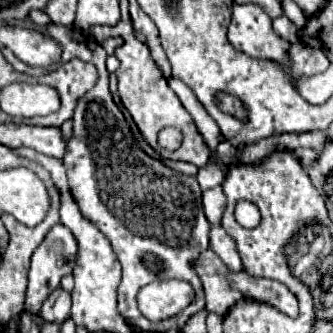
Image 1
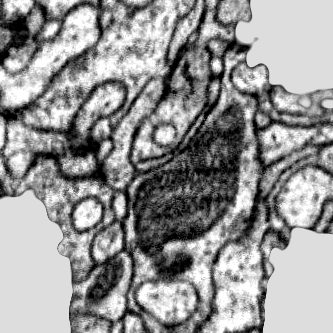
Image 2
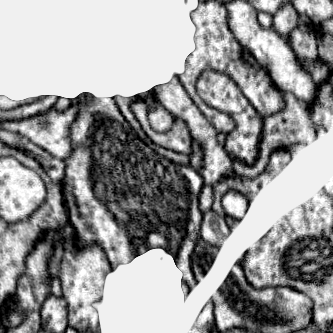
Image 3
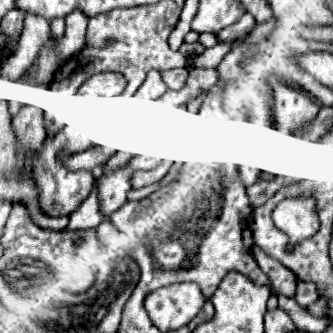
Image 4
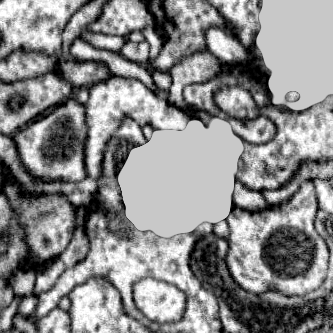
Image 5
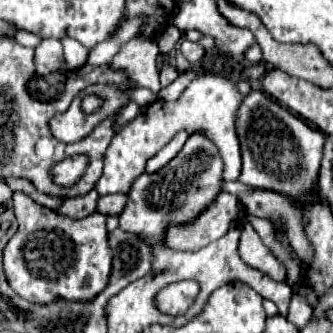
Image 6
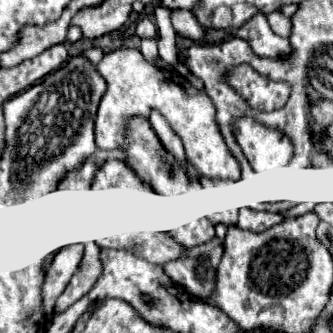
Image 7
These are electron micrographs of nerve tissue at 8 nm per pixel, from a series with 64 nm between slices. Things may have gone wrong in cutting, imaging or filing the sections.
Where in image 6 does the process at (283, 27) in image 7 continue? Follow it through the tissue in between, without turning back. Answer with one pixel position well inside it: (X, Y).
(49, 54)

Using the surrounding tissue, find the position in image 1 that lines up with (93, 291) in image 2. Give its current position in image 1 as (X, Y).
(239, 291)

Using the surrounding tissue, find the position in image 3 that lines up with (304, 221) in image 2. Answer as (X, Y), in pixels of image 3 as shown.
(10, 205)

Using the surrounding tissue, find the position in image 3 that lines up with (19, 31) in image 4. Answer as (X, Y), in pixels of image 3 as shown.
(299, 30)

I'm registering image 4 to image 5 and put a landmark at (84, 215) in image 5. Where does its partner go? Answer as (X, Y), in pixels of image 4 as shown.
(250, 223)

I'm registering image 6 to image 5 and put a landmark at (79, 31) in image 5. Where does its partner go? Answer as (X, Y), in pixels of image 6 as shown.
(253, 31)

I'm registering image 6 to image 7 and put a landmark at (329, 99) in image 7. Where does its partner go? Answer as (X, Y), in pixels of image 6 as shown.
(1, 131)

